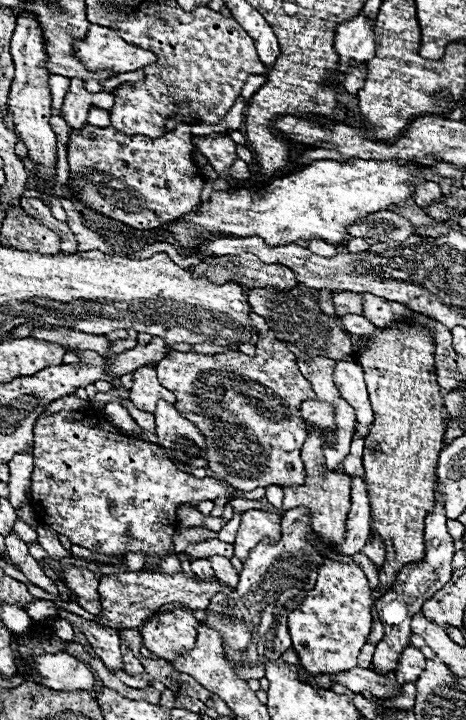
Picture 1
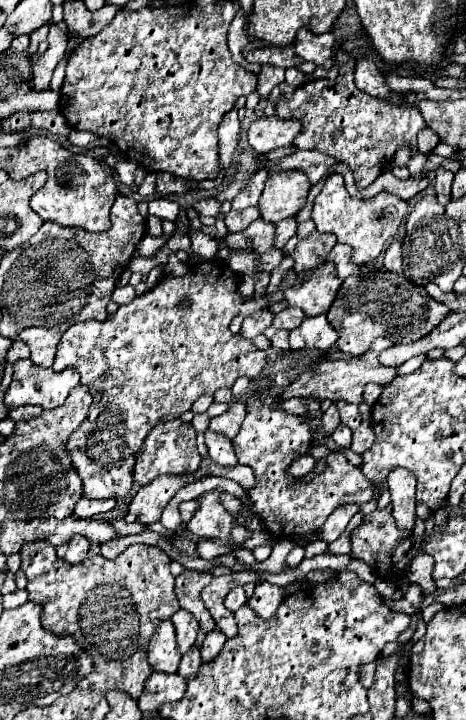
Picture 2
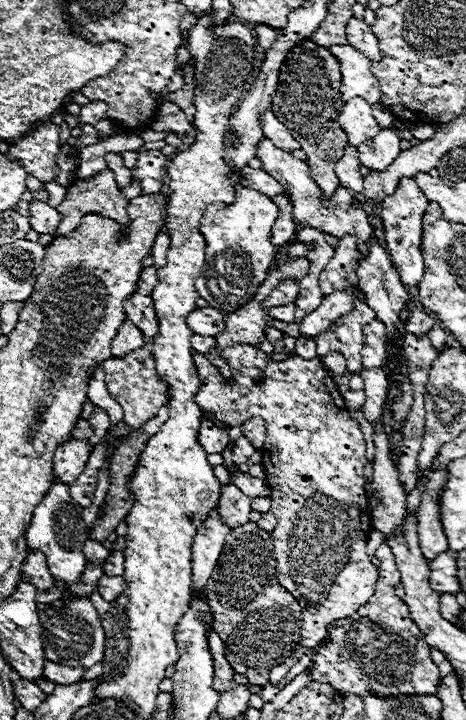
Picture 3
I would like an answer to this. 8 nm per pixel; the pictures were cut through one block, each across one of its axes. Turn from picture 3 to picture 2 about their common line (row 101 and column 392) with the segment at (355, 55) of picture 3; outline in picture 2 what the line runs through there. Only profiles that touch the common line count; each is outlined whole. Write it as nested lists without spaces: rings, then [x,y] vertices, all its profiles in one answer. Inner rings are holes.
[[[380,336],[378,340],[374,340],[374,344],[370,346],[370,350],[362,356],[354,356],[350,360],[330,360],[326,364],[320,364],[320,368],[316,372],[304,372],[296,382],[292,382],[286,390],[284,390],[284,398],[300,398],[300,396],[308,396],[308,398],[318,398],[318,400],[346,400],[352,404],[360,402],[360,396],[364,392],[364,386],[370,382],[378,382],[378,384],[388,384],[390,380],[394,380],[398,376],[398,368],[386,368],[382,364],[378,364],[378,356],[382,350],[392,348],[394,344],[390,340],[386,340],[384,336]]]

